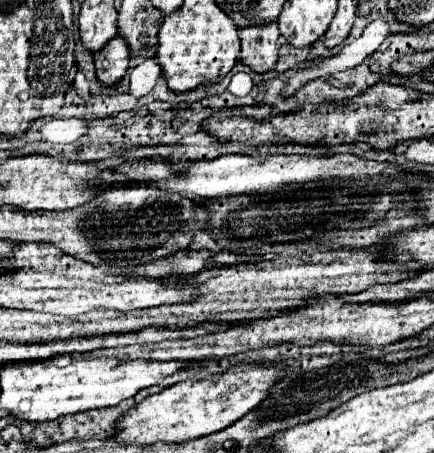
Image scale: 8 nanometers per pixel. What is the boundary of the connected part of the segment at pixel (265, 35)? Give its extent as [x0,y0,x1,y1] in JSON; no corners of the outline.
[238,22,278,74]

